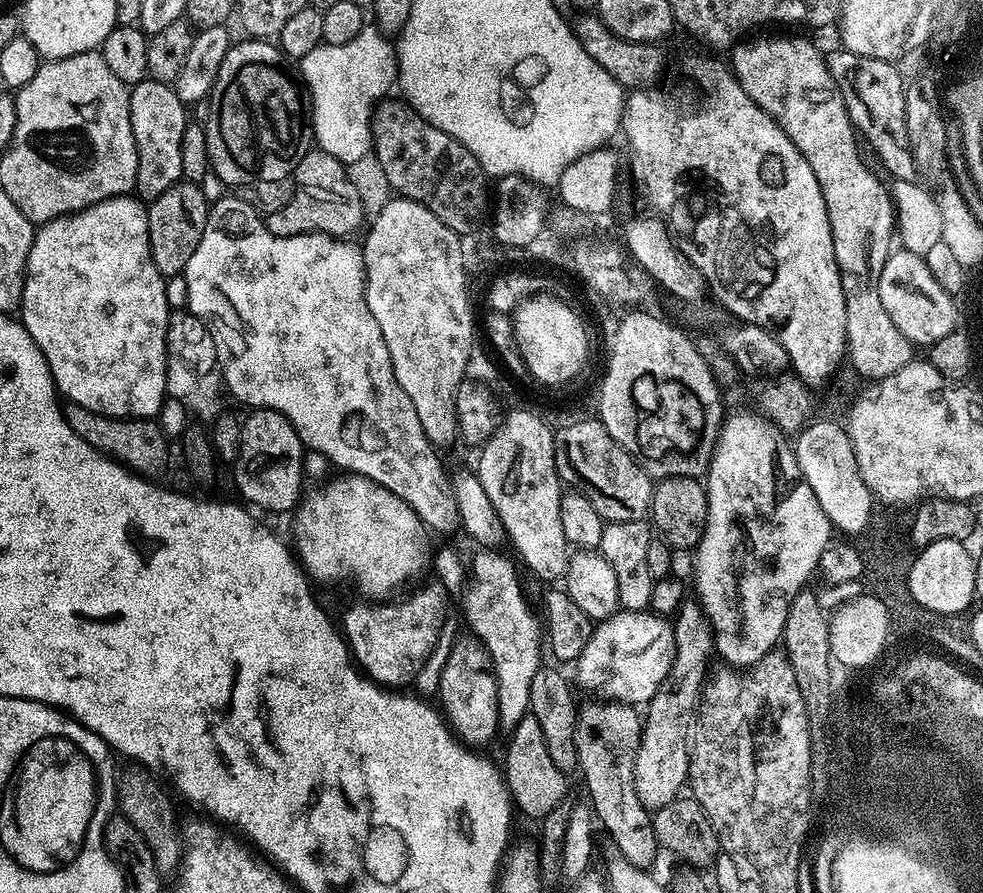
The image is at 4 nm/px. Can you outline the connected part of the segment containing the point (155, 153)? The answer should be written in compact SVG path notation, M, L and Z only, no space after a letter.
M145 78L131 85L130 126L134 130L134 142L138 150L138 178L135 195L141 201L151 202L158 194L166 194L170 186L182 180L182 130L190 122L186 105L181 102L171 83Z

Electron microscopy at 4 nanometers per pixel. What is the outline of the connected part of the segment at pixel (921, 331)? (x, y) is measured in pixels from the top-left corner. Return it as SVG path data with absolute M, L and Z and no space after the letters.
M893 250L886 258L886 266L882 266L882 278L878 278L878 298L882 298L882 306L894 324L913 346L930 346L938 342L938 338L946 338L946 334L957 331L956 303L948 296L926 266L924 257L910 254L903 250Z

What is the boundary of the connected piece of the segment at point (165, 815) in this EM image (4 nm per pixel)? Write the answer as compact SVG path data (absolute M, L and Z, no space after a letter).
M128 766L125 772L119 773L116 782L116 802L119 815L127 818L142 834L142 838L150 846L150 854L154 854L156 869L162 874L173 873L182 859L182 836L176 833L176 812L172 804L164 800L164 792L155 780L153 773L143 766Z

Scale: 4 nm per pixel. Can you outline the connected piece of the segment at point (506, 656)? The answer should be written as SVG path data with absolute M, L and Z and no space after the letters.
M482 550L479 551L478 555L475 556L472 562L472 566L470 562L470 577L467 579L465 585L462 606L464 606L466 618L468 620L469 626L471 627L469 629L473 632L473 635L476 636L477 639L480 639L483 642L485 648L488 651L488 655L492 659L493 672L496 673L496 697L498 698L499 712L499 722L497 724L498 732L501 737L504 735L504 738L508 738L511 737L511 734L517 728L517 725L521 721L522 717L529 713L530 685L533 682L534 674L542 666L542 660L540 660L540 644L542 648L542 636L540 640L540 630L538 628L538 624L528 608L528 604L524 598L524 594L522 592L522 588L520 586L520 582L513 564L508 559L500 555L502 554L492 550Z

